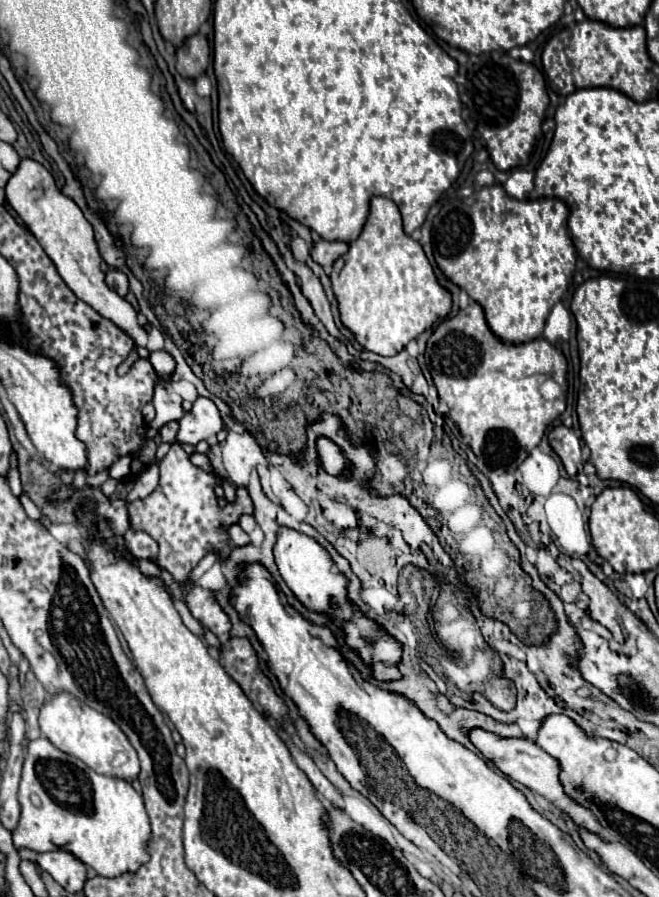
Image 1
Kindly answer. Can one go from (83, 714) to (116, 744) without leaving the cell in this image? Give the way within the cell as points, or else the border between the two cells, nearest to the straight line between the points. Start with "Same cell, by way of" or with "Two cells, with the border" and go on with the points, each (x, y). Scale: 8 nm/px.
Same cell, by way of (107, 745)

